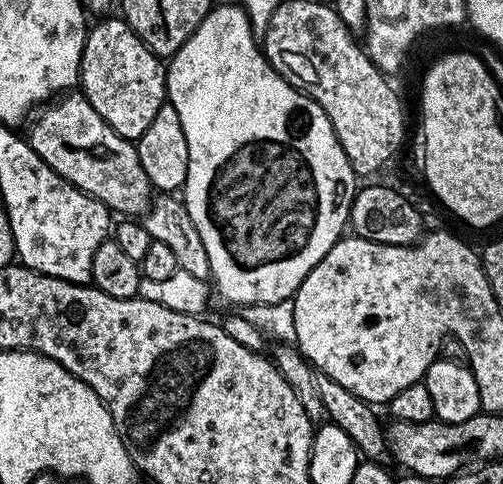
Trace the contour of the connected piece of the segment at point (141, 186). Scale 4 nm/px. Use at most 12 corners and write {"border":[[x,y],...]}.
{"border":[[84,95],[32,118],[47,167],[114,214],[143,215],[136,144]]}

